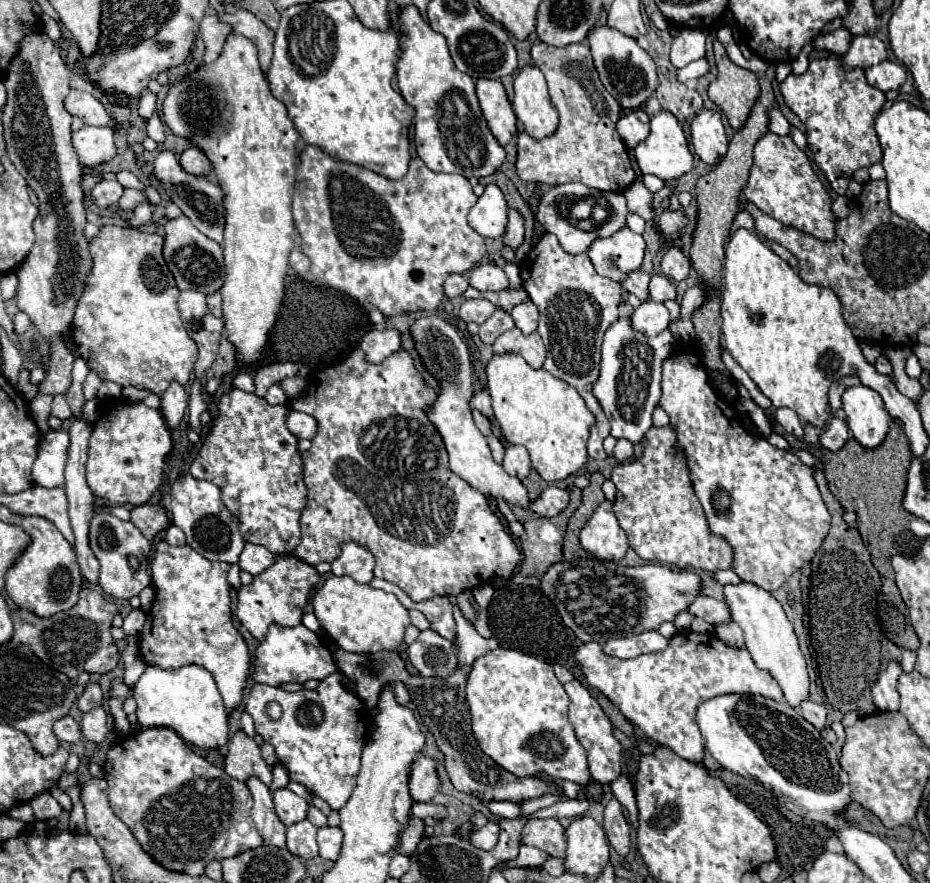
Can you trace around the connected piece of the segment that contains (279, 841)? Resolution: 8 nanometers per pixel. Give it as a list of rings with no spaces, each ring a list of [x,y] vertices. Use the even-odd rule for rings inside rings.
[[[250,777],[246,781],[246,785],[254,797],[254,807],[252,807],[250,815],[252,815],[252,821],[260,833],[260,837],[264,839],[266,845],[286,847],[286,827],[274,811],[272,791],[258,777]]]

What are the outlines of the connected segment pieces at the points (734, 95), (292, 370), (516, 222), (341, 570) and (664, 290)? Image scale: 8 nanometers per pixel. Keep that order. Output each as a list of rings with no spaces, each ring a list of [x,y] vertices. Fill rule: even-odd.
[[[714,41],[712,49],[718,67],[718,77],[710,83],[708,97],[724,111],[730,127],[738,131],[744,127],[756,99],[760,97],[758,79],[752,71],[732,63],[720,41]]]
[[[284,361],[284,363],[270,363],[270,365],[264,365],[260,367],[256,373],[254,373],[254,383],[256,383],[256,395],[258,397],[264,397],[266,391],[280,383],[284,377],[294,377],[298,371],[300,371],[302,363],[292,363],[292,361]]]
[[[510,209],[508,227],[506,227],[502,241],[504,241],[504,245],[510,245],[516,249],[522,243],[522,239],[524,239],[524,217],[516,209]]]
[[[356,543],[342,545],[342,555],[332,561],[334,575],[348,575],[358,583],[370,583],[372,569],[374,569],[372,553]]]
[[[652,275],[650,285],[648,285],[648,293],[652,301],[666,301],[666,299],[676,299],[676,289],[674,283],[664,277],[664,275]]]

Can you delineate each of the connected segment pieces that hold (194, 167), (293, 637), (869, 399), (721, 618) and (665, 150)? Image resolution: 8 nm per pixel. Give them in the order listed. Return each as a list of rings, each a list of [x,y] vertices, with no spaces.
[[[190,147],[180,155],[180,165],[194,175],[206,175],[210,171],[210,161],[198,147]]]
[[[272,625],[268,629],[266,639],[254,651],[254,669],[252,669],[254,683],[282,685],[282,683],[304,683],[308,679],[322,681],[334,671],[338,669],[330,651],[322,645],[320,637],[308,631],[304,625],[296,625],[296,627]]]
[[[864,385],[848,387],[842,395],[842,409],[848,419],[848,429],[862,447],[872,449],[884,441],[890,415],[874,389]]]
[[[706,595],[696,597],[696,601],[688,609],[692,615],[708,621],[710,625],[726,625],[732,621],[732,615],[728,615],[728,605],[718,599],[710,599]]]
[[[660,111],[652,117],[650,121],[650,135],[634,149],[634,157],[636,163],[640,167],[642,173],[650,173],[656,175],[662,181],[672,181],[678,179],[680,175],[688,173],[692,169],[692,153],[686,145],[686,137],[682,131],[682,125],[676,121],[674,115]]]

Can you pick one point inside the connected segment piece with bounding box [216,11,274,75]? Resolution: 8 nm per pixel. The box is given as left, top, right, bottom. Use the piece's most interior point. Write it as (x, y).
(243, 22)

